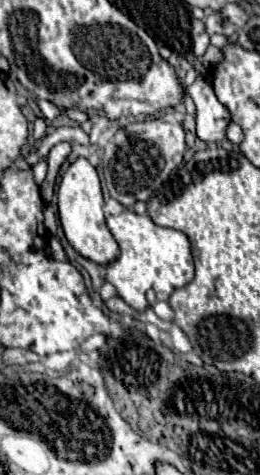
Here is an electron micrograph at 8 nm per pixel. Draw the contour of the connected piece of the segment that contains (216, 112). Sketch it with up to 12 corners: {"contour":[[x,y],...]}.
{"contour":[[209,76],[187,94],[197,106],[197,136],[223,140],[231,114],[217,100]]}

